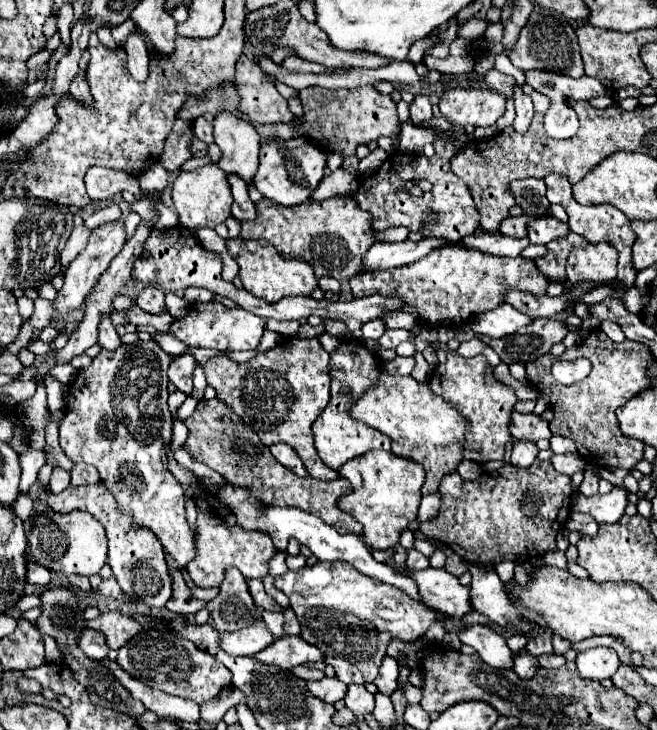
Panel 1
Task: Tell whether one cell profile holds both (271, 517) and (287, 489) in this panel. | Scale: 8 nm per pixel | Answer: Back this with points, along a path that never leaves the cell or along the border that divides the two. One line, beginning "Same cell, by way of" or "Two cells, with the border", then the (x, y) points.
Two cells, with the border (228, 484), (247, 490), (252, 496), (259, 498), (260, 502), (263, 502), (264, 505), (305, 510), (330, 525)

